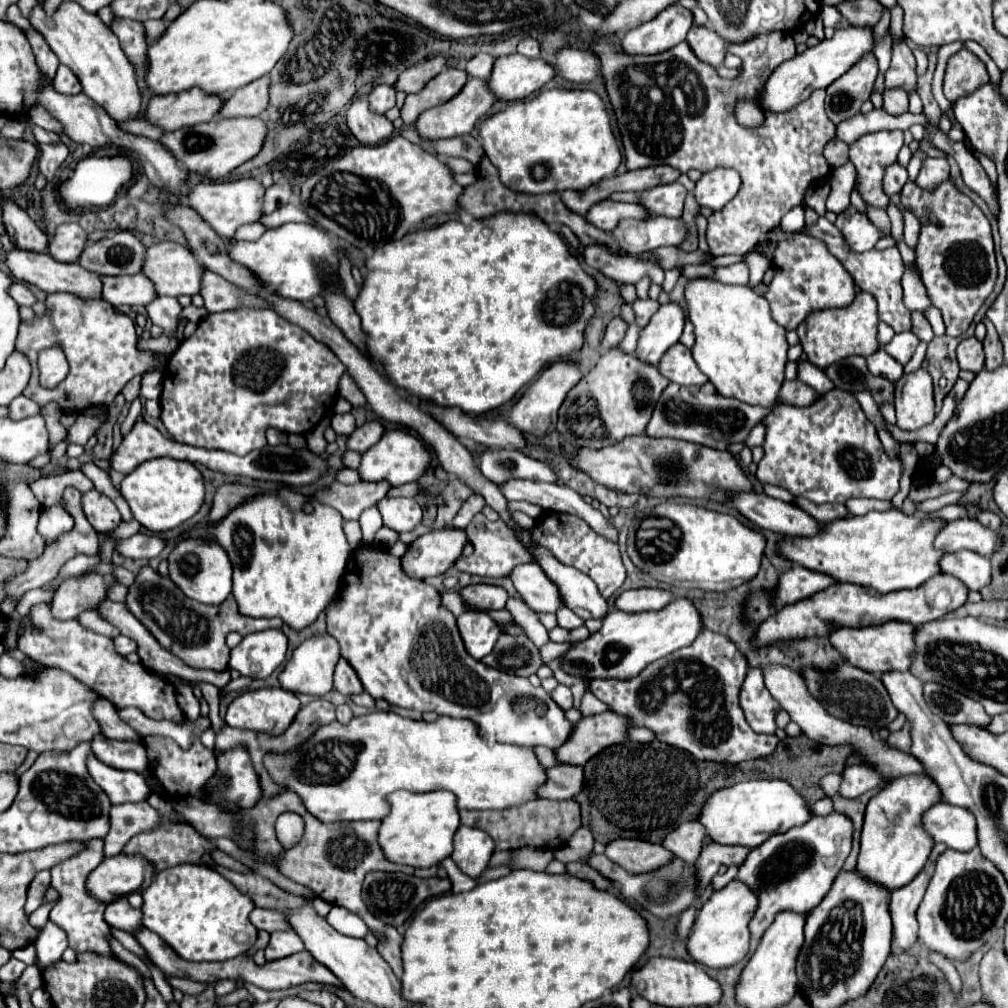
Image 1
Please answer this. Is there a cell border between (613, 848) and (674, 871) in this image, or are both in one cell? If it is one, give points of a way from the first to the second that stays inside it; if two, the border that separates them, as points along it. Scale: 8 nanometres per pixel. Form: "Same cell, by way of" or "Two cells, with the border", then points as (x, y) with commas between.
Two cells, with the border (604, 854), (612, 862), (619, 864), (624, 870), (632, 874), (657, 870), (660, 866), (665, 866), (669, 861), (673, 861), (675, 857)

